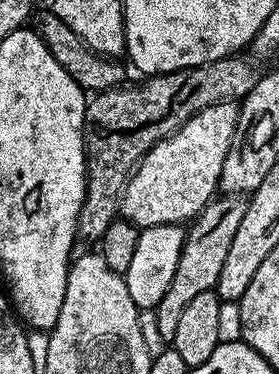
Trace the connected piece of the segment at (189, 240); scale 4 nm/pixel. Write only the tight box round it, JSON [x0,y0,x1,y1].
[155,195,247,343]

